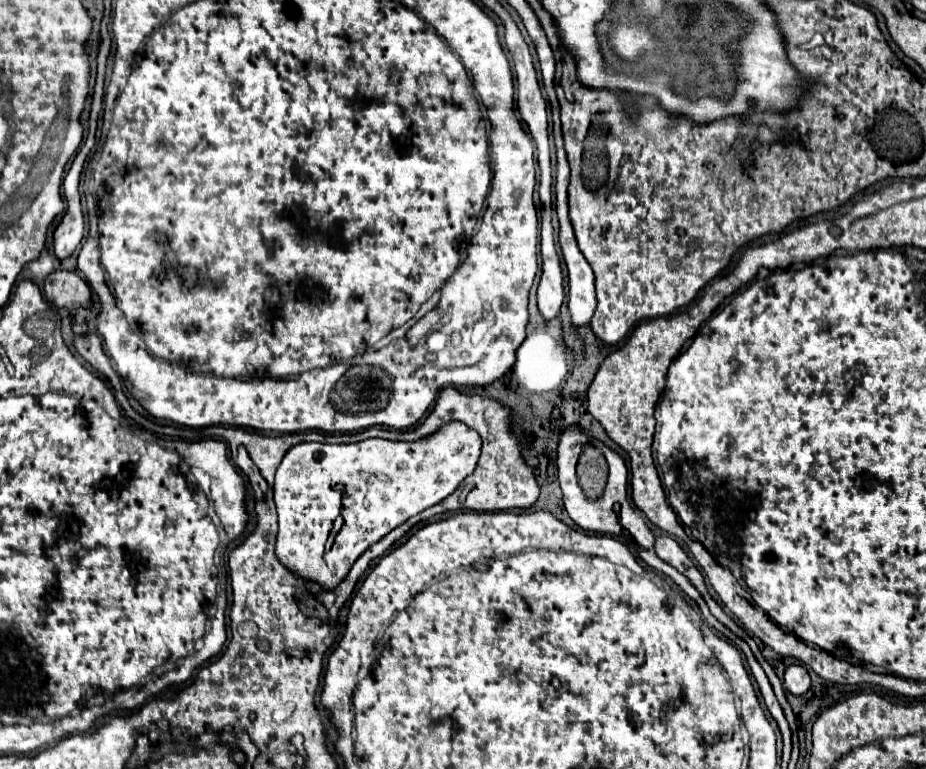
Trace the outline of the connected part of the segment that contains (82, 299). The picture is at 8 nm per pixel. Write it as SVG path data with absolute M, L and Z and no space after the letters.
M52 272L44 282L44 296L54 306L66 306L70 316L92 306L92 292L88 284L74 272Z

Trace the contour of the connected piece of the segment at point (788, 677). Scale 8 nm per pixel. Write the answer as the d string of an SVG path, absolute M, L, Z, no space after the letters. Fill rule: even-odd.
M788 666L784 674L784 684L786 690L794 696L804 696L810 690L810 676L804 666Z

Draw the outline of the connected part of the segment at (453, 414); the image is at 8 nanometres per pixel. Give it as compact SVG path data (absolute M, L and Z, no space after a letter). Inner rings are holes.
M448 386L440 392L438 402L434 406L434 410L428 414L428 418L414 430L402 430L402 432L378 430L376 434L380 434L380 438L386 438L386 440L416 442L416 440L432 436L434 432L438 432L438 428L442 428L444 424L454 422L454 420L474 428L482 438L482 454L478 458L476 470L470 476L470 482L474 484L474 488L470 490L470 494L466 496L462 506L466 510L476 510L476 512L500 512L500 510L510 510L510 508L530 508L540 494L540 486L536 484L534 472L522 458L518 438L512 436L510 410L496 400L488 400L488 398L482 398L476 394L468 396L468 394L462 394L456 388Z

